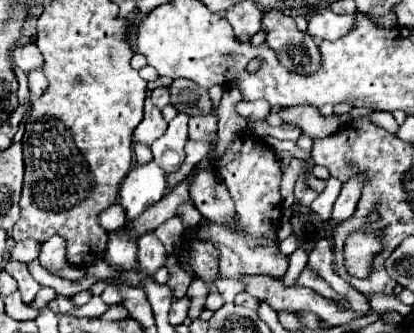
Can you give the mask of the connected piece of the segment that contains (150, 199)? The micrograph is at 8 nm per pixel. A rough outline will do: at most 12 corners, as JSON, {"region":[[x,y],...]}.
{"region":[[154,164],[134,166],[120,186],[126,226],[166,192]]}

